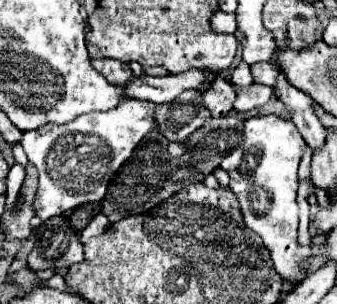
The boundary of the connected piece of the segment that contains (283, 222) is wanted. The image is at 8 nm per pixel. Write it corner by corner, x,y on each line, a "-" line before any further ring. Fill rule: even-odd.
268,114
268,116
252,116
244,122
244,142
242,146
234,148
222,162
220,168
224,168
230,174
230,190
236,194
242,214
244,214
244,222
248,228
252,228
266,244
266,248
270,250
272,262
274,262
274,270
278,270
278,274
286,280
292,282
300,282
304,278
308,260
312,256
312,248
302,248
298,246
298,202
296,202
296,192
298,192
298,162
306,150
306,142
300,136
300,132
296,130
296,126
290,120
284,120
276,114

